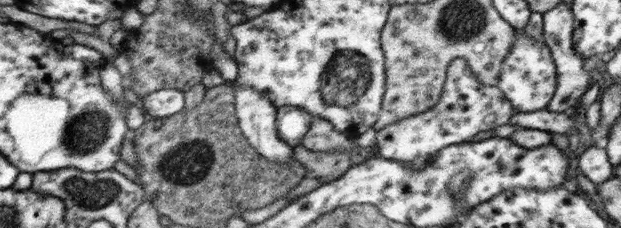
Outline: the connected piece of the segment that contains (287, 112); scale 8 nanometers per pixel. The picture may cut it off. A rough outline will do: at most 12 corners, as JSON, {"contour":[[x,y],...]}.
{"contour":[[276,109],[281,140],[302,145],[313,116],[305,109]]}

